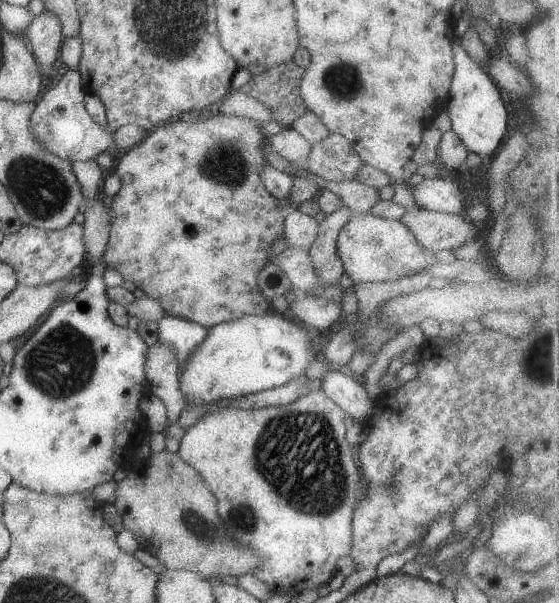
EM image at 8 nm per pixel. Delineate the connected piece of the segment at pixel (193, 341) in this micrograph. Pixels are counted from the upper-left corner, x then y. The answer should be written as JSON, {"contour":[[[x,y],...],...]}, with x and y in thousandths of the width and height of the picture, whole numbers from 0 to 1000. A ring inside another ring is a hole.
{"contour":[[[293,522],[283,534],[283,567],[301,572],[315,589],[318,615],[345,580],[365,564],[372,546],[351,536]]]}

